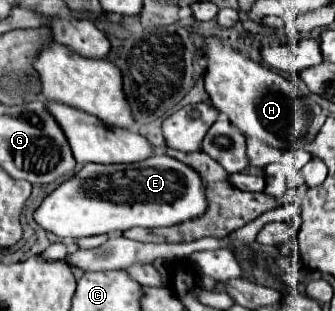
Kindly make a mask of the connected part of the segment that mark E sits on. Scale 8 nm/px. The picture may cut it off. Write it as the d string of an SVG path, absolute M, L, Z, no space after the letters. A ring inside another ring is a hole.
M155 154L135 164L85 164L81 172L77 172L71 180L63 182L43 200L43 204L35 212L35 220L47 232L57 234L59 238L83 238L95 234L111 234L117 230L125 232L133 226L175 226L199 218L207 212L209 200L205 190L205 180L195 168L167 154Z

